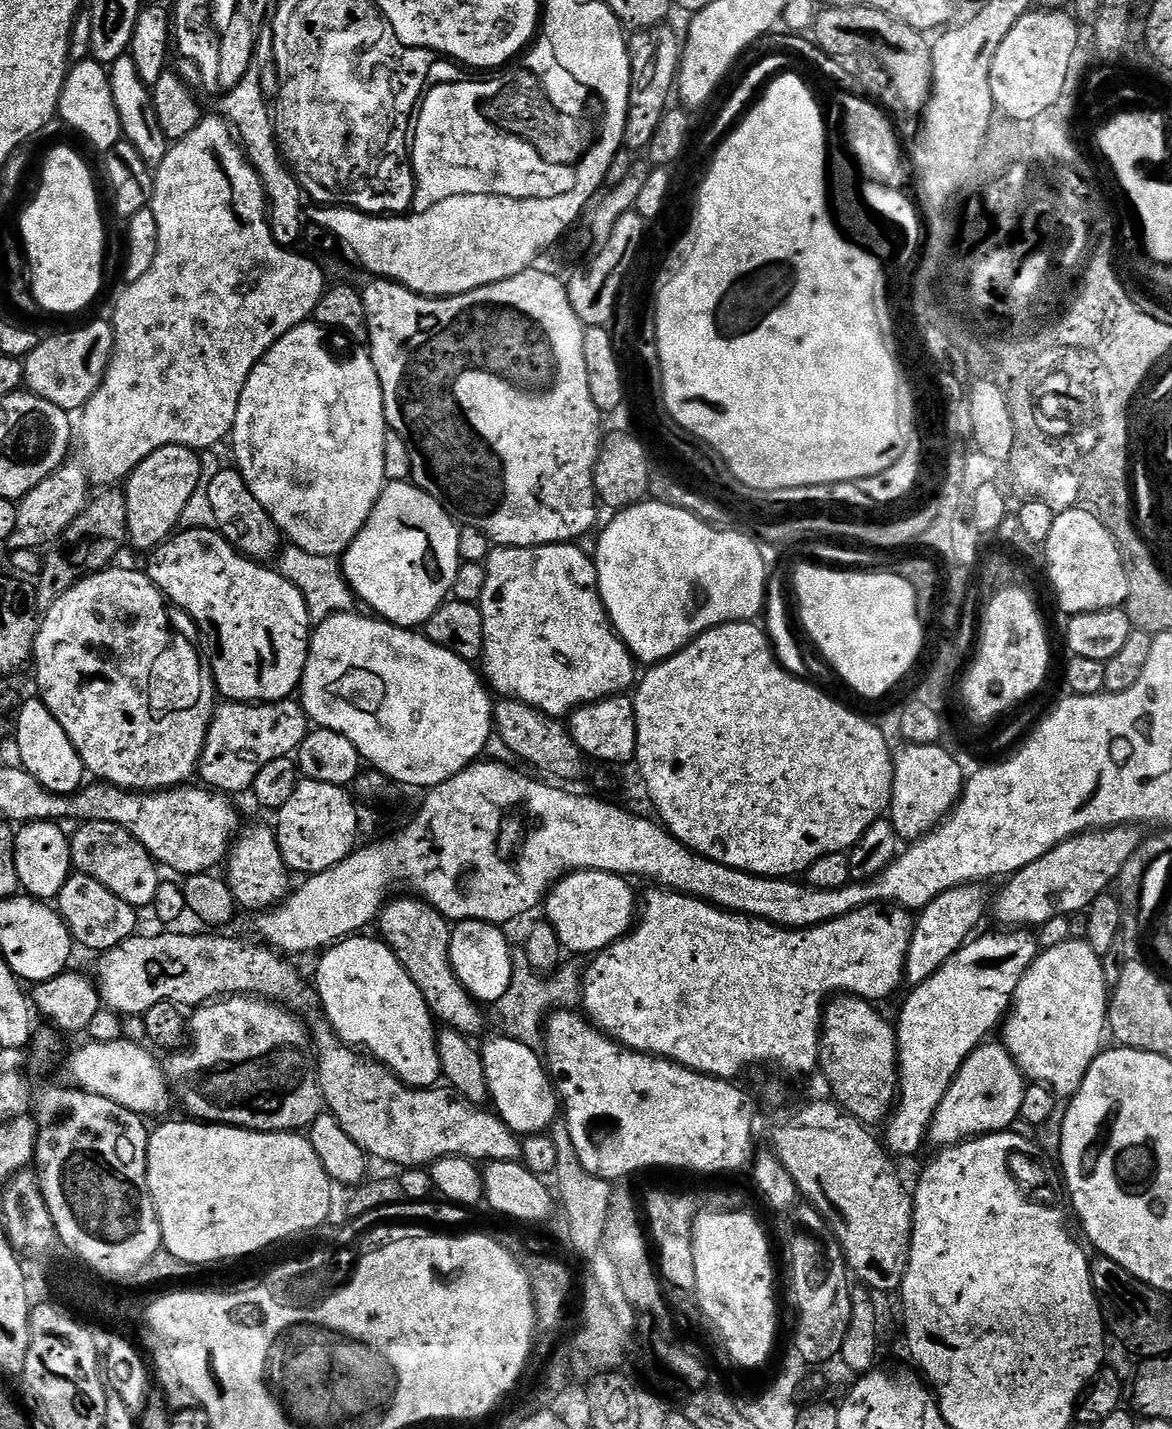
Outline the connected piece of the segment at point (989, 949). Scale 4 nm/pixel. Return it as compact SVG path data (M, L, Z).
M996 931L1000 932L992 932L989 936L977 935L968 940L928 981L911 989L912 993L900 1012L900 1024L898 1020L895 1025L898 1045L898 1099L883 1129L887 1151L893 1157L912 1156L926 1144L928 1127L932 1124L942 1098L946 1098L946 1090L950 1090L952 1079L958 1074L962 1062L966 1062L969 1054L991 1037L988 1035L995 1028L997 1031L998 1025L1012 1007L1012 998L1018 990L1022 974L1026 974L1028 967L1037 958L1038 940L1031 931Z

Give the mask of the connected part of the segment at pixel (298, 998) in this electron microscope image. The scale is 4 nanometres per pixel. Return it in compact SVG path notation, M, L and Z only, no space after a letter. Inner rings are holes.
M164 930L161 936L134 935L126 942L114 946L109 952L103 953L103 955L99 957L100 969L94 972L94 976L98 981L103 1007L109 1008L111 1012L116 1012L122 1018L129 1018L128 1016L140 1018L143 1017L146 1010L150 1010L150 1006L158 1006L158 1002L170 1002L177 1006L183 1006L188 1010L195 1010L221 998L239 996L241 994L259 996L265 1000L271 1000L281 1006L287 1006L289 1009L295 1010L297 1013L303 1014L306 1017L307 1023L310 1025L312 1042L316 1050L316 1069L318 1070L320 1089L324 1095L324 1103L327 1111L331 1113L333 1118L342 1126L342 1130L346 1130L346 1134L350 1134L350 1138L354 1138L354 1142L358 1142L358 1146L362 1146L362 1150L368 1153L369 1157L376 1159L377 1156L378 1159L385 1160L388 1164L397 1164L400 1168L420 1168L423 1164L425 1164L425 1166L431 1166L438 1160L445 1160L448 1156L461 1156L473 1162L519 1161L523 1157L523 1143L521 1139L500 1120L500 1117L496 1115L495 1111L478 1104L466 1102L466 1098L462 1098L457 1092L452 1091L452 1089L447 1086L433 1086L430 1088L411 1087L405 1084L399 1076L393 1074L390 1069L384 1067L383 1064L369 1058L367 1055L361 1054L357 1049L345 1044L344 1041L340 1039L340 1035L332 1029L332 1025L329 1024L327 1019L322 1015L313 989L309 987L309 985L308 988L304 985L304 980L300 977L299 970L288 961L291 959L285 958L281 953L273 950L271 947L261 946L259 943L256 943L257 945L247 944L246 941L235 940L232 936L220 937L220 934L208 934L212 936L187 936L184 932L176 931L180 930Z

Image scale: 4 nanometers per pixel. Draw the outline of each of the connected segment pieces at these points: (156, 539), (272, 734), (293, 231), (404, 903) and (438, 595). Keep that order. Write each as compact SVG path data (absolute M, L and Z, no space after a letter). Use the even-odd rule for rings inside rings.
M171 444L162 446L162 450L154 450L150 458L128 475L122 491L126 498L128 544L131 547L143 554L151 553L177 531L182 521L182 510L186 510L190 498L194 498L194 490L202 487L200 468L202 456L197 449Z
M289 698L273 704L217 703L206 734L206 746L198 776L209 789L221 794L245 792L251 789L258 770L274 762L274 758L292 756L301 742L308 737L310 721L299 699Z
M249 71L247 78L236 88L225 91L220 100L219 115L227 120L234 129L245 156L252 163L252 169L264 187L264 195L268 202L268 225L272 231L274 242L284 248L291 249L301 243L306 225L306 201L300 181L295 172L289 170L284 156L280 153L280 141L276 134L273 113L269 101L260 85L259 71Z
M419 898L408 899L412 900L393 899L385 904L378 917L381 932L379 935L388 949L396 955L398 962L402 962L406 974L414 978L414 986L422 990L422 998L441 1025L453 1028L455 1032L469 1038L477 1038L476 1036L480 1035L483 1037L485 1009L473 1000L471 994L462 986L462 982L458 982L452 969L448 953L452 928L448 917Z
M392 482L381 492L378 502L374 506L374 510L370 514L370 518L362 526L362 530L354 538L352 545L347 548L342 557L342 567L344 569L344 577L348 580L349 586L356 593L357 601L361 605L369 604L373 608L371 611L375 613L379 619L388 621L389 624L396 624L400 628L419 629L434 614L434 610L438 610L449 599L452 586L456 582L456 574L462 567L462 561L458 554L458 525L448 512L445 510L443 503L435 500L430 494L426 494L415 484L411 482Z

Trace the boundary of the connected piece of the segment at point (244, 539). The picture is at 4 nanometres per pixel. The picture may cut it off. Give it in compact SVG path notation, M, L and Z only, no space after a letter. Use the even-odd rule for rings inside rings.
M235 467L224 468L221 472L214 473L209 480L207 477L206 487L212 519L220 535L225 536L244 556L250 556L257 562L267 561L267 556L277 555L282 533L270 518L270 514L266 514L262 502L258 502L258 498L250 494L246 482Z

